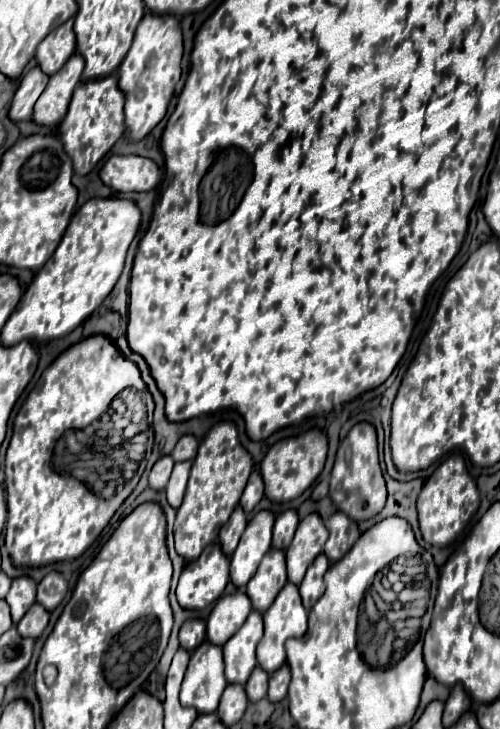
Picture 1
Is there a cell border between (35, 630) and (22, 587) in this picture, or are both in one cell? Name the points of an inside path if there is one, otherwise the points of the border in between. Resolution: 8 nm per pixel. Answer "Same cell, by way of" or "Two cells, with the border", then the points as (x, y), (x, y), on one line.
Two cells, with the border (15, 626), (29, 611), (29, 608), (36, 603)

